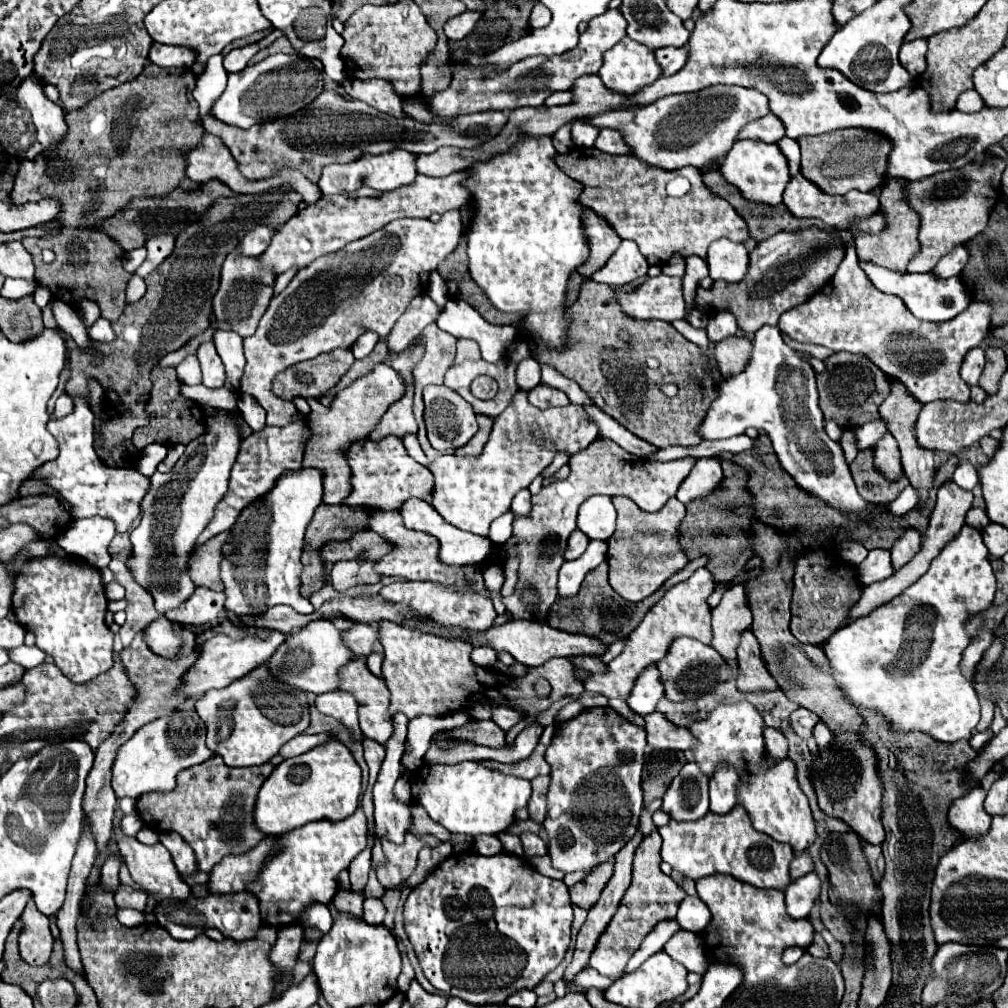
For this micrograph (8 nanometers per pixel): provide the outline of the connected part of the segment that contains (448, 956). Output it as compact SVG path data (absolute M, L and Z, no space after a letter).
M463 850L445 858L411 890L403 906L403 922L425 978L439 992L459 996L471 1004L503 1004L511 994L523 988L533 990L561 964L571 944L573 908L563 880L535 872L525 860L509 852L481 856L475 850Z

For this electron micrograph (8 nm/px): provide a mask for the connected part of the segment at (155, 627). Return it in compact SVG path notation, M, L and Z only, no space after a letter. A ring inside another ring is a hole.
M165 616L157 618L145 628L145 638L151 650L155 650L161 656L169 656L169 658L173 658L181 646L181 640L173 634L171 622Z

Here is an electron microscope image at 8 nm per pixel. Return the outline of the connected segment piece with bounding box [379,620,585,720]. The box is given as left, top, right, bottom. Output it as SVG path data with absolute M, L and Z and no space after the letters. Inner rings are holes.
M383 620L379 622L379 640L385 650L383 660L383 678L389 682L391 692L391 706L389 714L403 712L409 720L421 714L427 716L443 716L449 712L457 712L463 708L469 708L473 704L505 704L513 706L521 712L523 720L533 720L537 714L547 710L553 702L565 698L565 696L579 696L585 688L583 682L577 678L571 662L566 657L551 658L547 664L532 668L536 674L527 674L523 678L515 678L511 682L509 676L503 676L501 672L489 672L487 668L475 666L471 660L473 644L463 638L441 638L439 634L433 634L431 630L419 630L405 624ZM537 678L547 678L551 684L551 694L543 702L537 698L533 684ZM481 684L489 684L481 688Z

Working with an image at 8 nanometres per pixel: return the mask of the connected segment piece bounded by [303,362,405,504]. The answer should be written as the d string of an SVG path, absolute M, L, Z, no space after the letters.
M381 362L377 364L367 376L357 378L351 386L343 388L331 406L319 404L315 398L309 398L307 404L311 408L309 416L305 418L311 436L305 446L305 456L303 456L303 466L317 466L327 474L323 480L325 490L323 490L323 502L327 504L341 504L347 494L351 494L351 466L347 452L351 450L353 444L363 444L373 428L379 424L383 414L389 410L393 402L405 396L405 380L403 376L393 370L389 364Z

